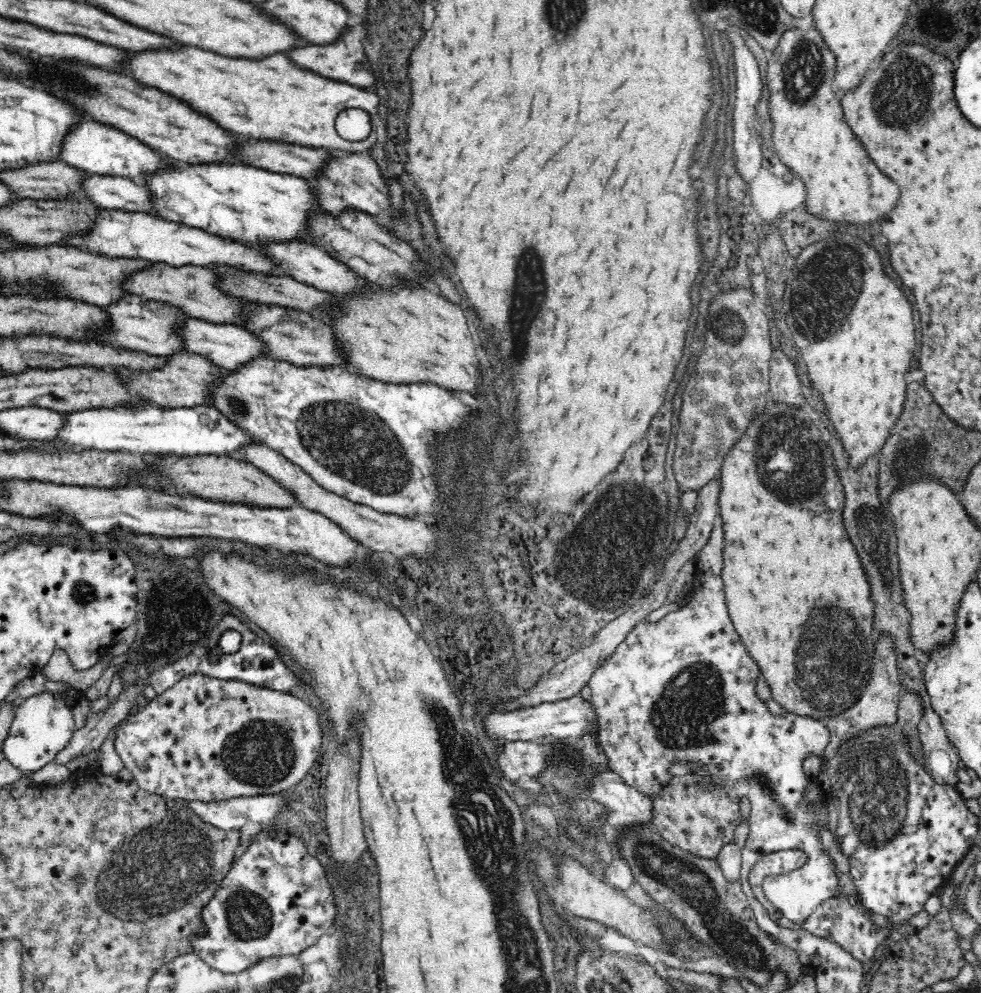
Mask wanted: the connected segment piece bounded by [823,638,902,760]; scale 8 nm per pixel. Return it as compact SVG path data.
M882 638L882 640L876 641L870 680L867 681L867 687L863 688L856 704L839 714L839 716L826 720L825 728L828 730L830 738L826 748L824 748L823 756L830 760L836 760L842 743L864 731L876 730L876 728L896 728L898 702L901 695L894 643L890 638Z

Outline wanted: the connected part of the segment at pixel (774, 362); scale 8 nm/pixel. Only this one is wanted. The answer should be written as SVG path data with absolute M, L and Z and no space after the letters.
M772 346L769 368L769 394L792 406L806 402L806 389L796 375L793 361L779 346Z

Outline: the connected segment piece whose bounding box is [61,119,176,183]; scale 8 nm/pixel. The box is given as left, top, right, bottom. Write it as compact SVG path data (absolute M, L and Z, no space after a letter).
M89 119L80 121L79 125L68 134L61 150L61 158L89 174L129 178L141 183L147 183L150 177L161 175L164 171L169 171L170 167L176 166L174 159L162 152L154 151L123 130Z

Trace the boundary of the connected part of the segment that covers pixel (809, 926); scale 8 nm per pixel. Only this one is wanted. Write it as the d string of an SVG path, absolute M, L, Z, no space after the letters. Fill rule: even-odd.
M832 897L824 902L810 914L810 916L799 923L798 928L806 932L807 936L816 936L824 940L824 942L838 943L844 950L847 950L854 958L862 962L868 962L872 956L877 953L876 946L884 942L888 938L887 929L878 929L870 919L866 919L862 913L863 908L858 908L858 904L852 901L852 897Z

